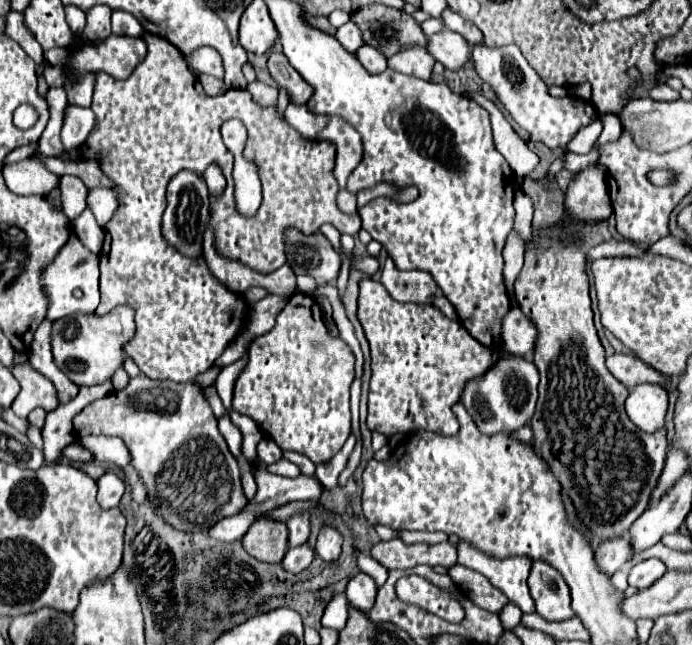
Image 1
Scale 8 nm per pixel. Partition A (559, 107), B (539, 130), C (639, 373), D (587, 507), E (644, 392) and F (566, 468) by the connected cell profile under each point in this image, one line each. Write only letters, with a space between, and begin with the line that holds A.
A B
C
D F
E

